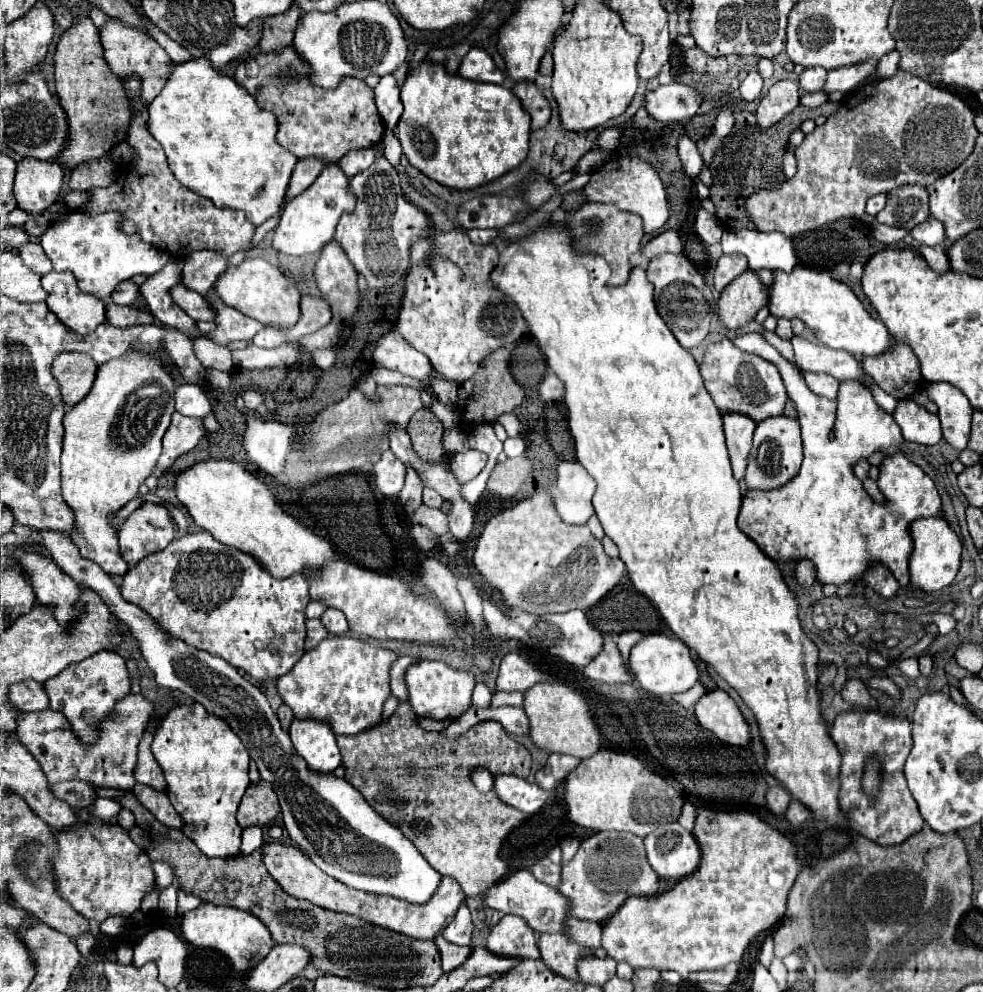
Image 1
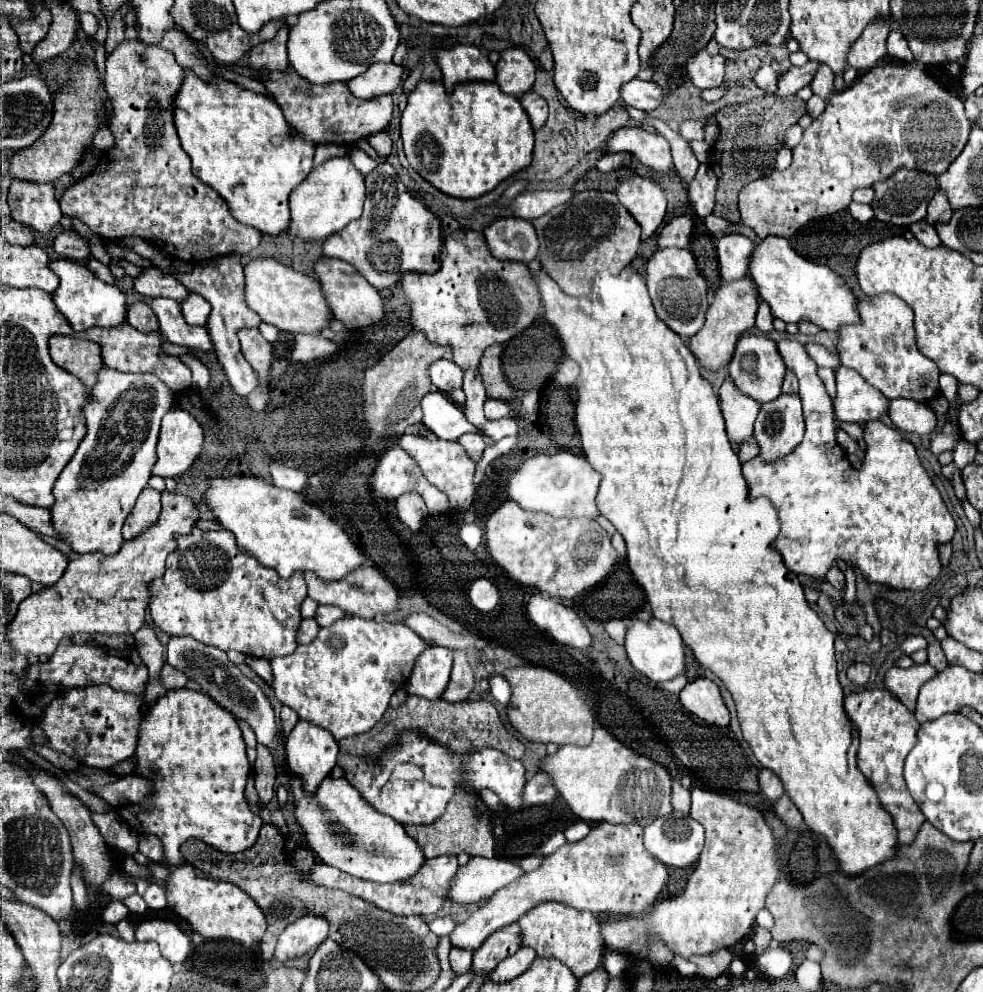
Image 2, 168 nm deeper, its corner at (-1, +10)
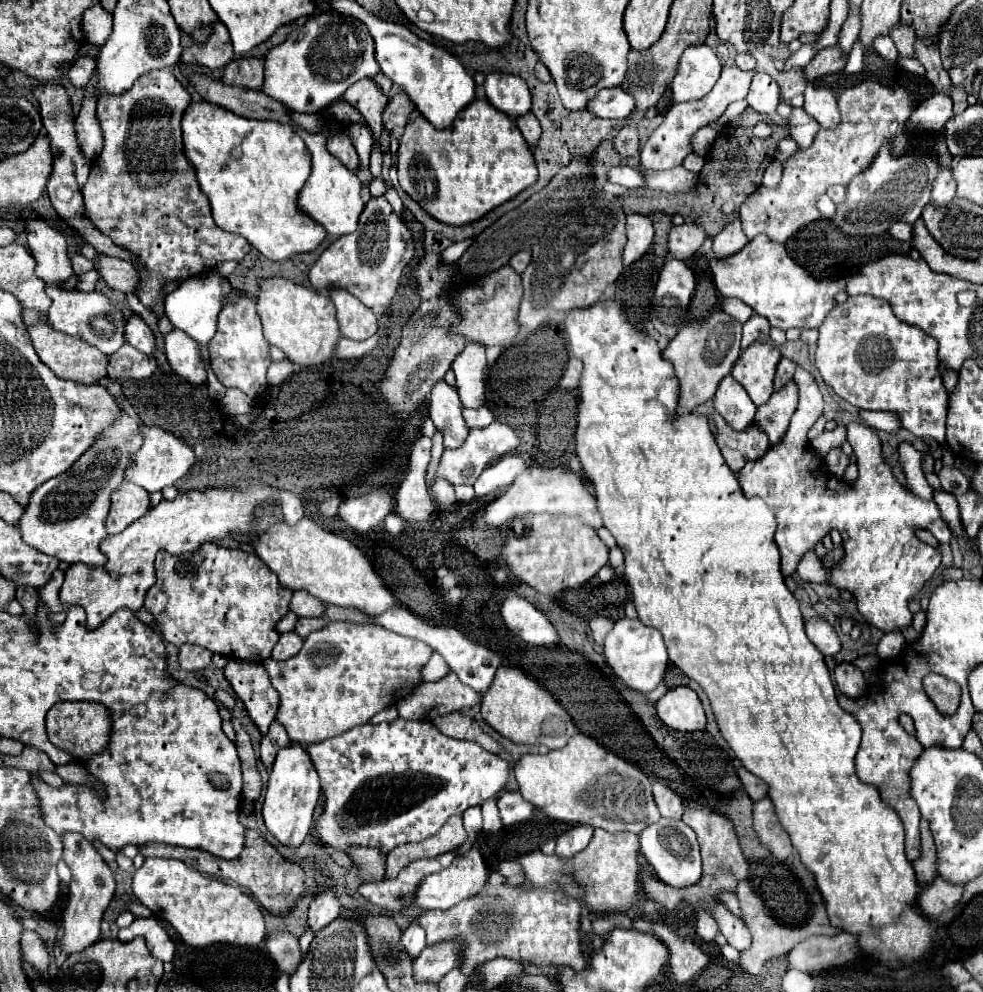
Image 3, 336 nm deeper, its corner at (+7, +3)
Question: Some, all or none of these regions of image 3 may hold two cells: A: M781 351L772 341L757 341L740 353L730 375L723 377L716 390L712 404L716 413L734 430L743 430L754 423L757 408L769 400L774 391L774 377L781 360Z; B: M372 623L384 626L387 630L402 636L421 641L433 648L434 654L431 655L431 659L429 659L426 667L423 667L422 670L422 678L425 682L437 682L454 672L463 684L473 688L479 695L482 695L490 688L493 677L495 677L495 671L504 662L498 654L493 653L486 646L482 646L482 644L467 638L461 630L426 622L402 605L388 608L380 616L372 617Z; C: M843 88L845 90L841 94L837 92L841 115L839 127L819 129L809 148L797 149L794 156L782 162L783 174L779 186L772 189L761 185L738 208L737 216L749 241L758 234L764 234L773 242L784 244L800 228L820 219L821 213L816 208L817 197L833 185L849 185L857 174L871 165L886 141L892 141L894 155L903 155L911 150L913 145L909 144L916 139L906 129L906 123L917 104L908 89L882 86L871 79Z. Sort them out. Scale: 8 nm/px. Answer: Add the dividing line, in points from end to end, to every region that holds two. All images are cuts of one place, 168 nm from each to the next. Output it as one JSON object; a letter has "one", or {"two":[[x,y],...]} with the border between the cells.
{"A":{"two":[[729,375],[744,390],[758,406]]},"B":{"two":[[434,652],[442,658],[451,671]]},"C":"one"}

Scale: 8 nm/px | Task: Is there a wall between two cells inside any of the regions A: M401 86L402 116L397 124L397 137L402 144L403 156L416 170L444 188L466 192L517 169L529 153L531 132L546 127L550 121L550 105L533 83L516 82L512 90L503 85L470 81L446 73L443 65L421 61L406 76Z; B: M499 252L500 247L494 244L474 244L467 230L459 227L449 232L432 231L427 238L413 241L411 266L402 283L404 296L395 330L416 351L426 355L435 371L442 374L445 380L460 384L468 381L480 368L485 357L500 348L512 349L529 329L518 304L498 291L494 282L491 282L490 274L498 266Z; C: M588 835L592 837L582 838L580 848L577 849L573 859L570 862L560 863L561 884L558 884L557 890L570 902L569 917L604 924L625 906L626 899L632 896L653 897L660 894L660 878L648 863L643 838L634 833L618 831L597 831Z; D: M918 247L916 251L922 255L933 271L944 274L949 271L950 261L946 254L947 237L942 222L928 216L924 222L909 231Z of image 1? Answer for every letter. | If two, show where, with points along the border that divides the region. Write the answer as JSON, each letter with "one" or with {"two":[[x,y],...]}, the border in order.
{"A":{"two":[[512,90],[519,100],[521,108],[530,117],[531,131]]},"B":"one","C":"one","D":{"two":[[945,244],[931,245],[918,246]]}}

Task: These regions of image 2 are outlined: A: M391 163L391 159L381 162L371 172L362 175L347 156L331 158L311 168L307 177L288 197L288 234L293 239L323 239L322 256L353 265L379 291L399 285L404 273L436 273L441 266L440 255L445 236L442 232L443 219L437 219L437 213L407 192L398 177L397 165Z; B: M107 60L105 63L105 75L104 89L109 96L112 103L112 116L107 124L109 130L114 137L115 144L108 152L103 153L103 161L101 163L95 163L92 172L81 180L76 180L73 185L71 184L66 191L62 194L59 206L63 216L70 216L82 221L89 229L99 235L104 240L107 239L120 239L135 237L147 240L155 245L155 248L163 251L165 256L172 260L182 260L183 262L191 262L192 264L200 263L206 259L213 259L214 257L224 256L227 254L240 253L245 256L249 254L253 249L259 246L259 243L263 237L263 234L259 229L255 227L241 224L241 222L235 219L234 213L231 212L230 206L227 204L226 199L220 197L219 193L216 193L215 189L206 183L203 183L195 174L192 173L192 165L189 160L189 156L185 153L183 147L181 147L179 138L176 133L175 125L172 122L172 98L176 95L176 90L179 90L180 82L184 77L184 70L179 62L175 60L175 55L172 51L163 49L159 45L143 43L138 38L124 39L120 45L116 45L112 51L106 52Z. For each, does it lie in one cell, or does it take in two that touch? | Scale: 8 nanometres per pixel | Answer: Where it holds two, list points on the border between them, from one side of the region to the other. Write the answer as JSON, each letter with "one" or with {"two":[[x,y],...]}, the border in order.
{"A":{"two":[[364,175],[365,198],[361,213],[350,223],[333,232],[324,240]]},"B":"one"}

